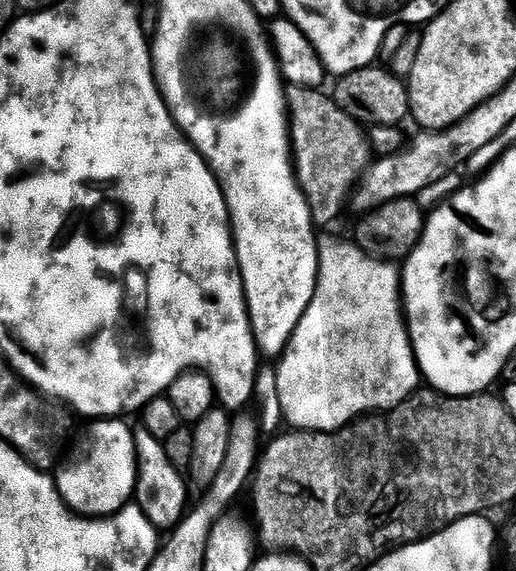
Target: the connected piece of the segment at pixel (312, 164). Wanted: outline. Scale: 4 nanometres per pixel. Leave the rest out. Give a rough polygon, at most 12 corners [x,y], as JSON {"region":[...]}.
{"region":[[289,86],[296,180],[332,223],[373,162],[369,132],[314,87]]}

